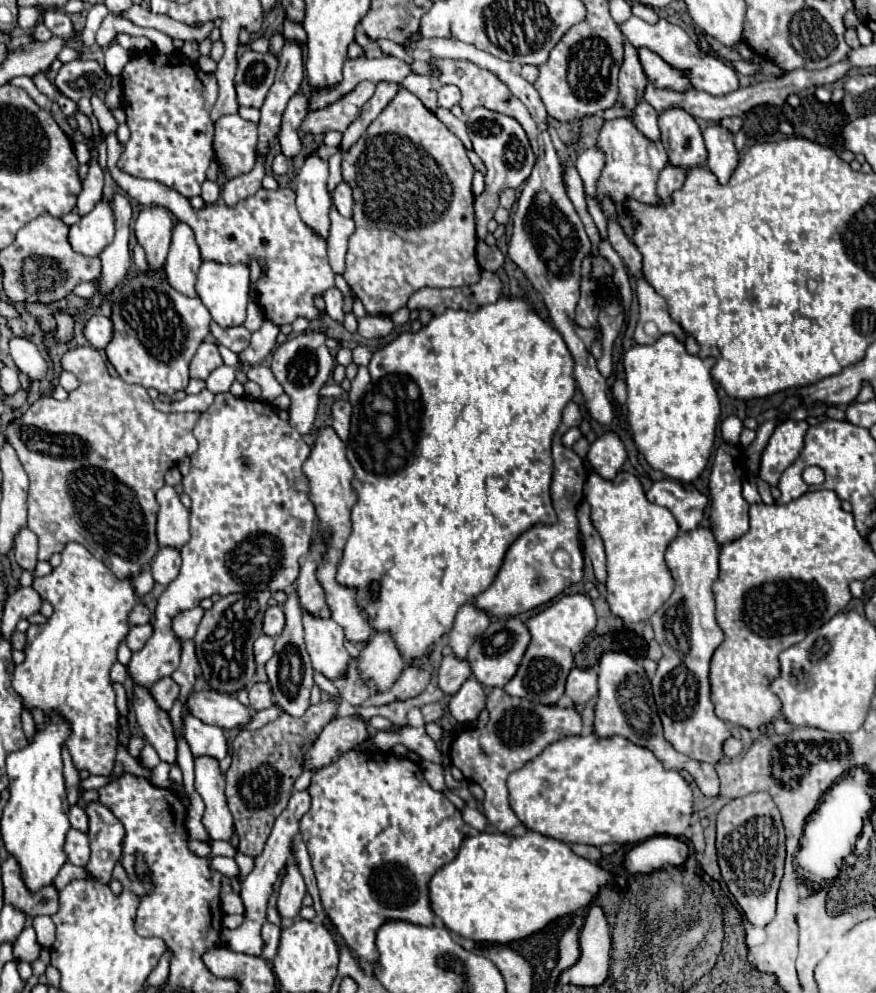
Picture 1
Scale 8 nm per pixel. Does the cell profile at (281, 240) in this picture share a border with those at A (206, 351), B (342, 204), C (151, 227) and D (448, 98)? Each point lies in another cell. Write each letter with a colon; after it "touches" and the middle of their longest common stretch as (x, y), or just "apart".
A: apart
B: apart
C: touches (161, 206)
D: apart

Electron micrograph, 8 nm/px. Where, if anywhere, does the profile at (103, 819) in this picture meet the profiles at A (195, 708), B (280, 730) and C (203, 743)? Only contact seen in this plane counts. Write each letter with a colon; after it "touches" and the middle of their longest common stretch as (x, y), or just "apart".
A: apart
B: apart
C: apart

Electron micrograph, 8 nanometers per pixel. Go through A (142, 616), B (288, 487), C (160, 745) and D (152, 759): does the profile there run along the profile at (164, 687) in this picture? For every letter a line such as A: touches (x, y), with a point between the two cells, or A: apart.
A: apart
B: touches (160, 678)
C: touches (156, 701)
D: apart

